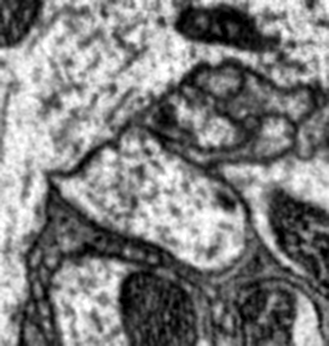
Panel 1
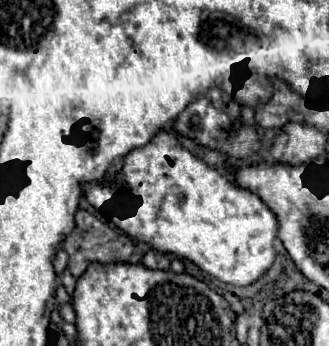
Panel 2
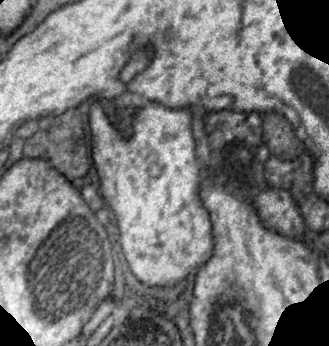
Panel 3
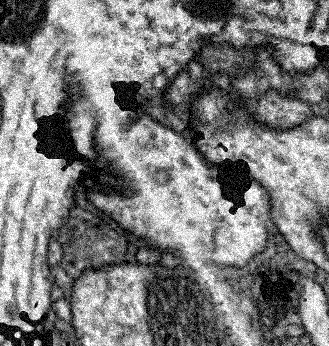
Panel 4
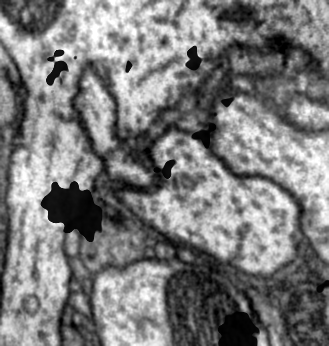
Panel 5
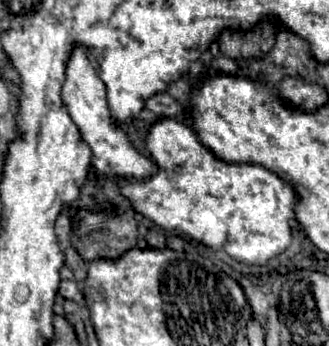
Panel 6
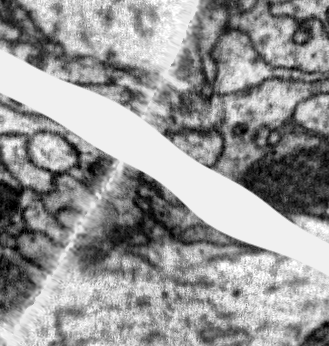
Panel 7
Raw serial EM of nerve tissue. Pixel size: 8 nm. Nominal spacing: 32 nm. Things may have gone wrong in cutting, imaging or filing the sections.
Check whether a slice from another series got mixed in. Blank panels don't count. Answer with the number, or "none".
7

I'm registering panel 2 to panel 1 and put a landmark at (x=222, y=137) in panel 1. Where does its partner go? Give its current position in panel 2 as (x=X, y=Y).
(x=250, y=145)

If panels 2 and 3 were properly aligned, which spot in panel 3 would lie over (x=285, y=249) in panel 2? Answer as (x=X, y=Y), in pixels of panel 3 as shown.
(x=195, y=279)

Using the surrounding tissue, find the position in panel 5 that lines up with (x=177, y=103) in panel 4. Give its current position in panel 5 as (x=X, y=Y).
(x=204, y=110)

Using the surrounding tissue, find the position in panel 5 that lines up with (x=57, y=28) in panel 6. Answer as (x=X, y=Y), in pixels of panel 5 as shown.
(x=68, y=40)

